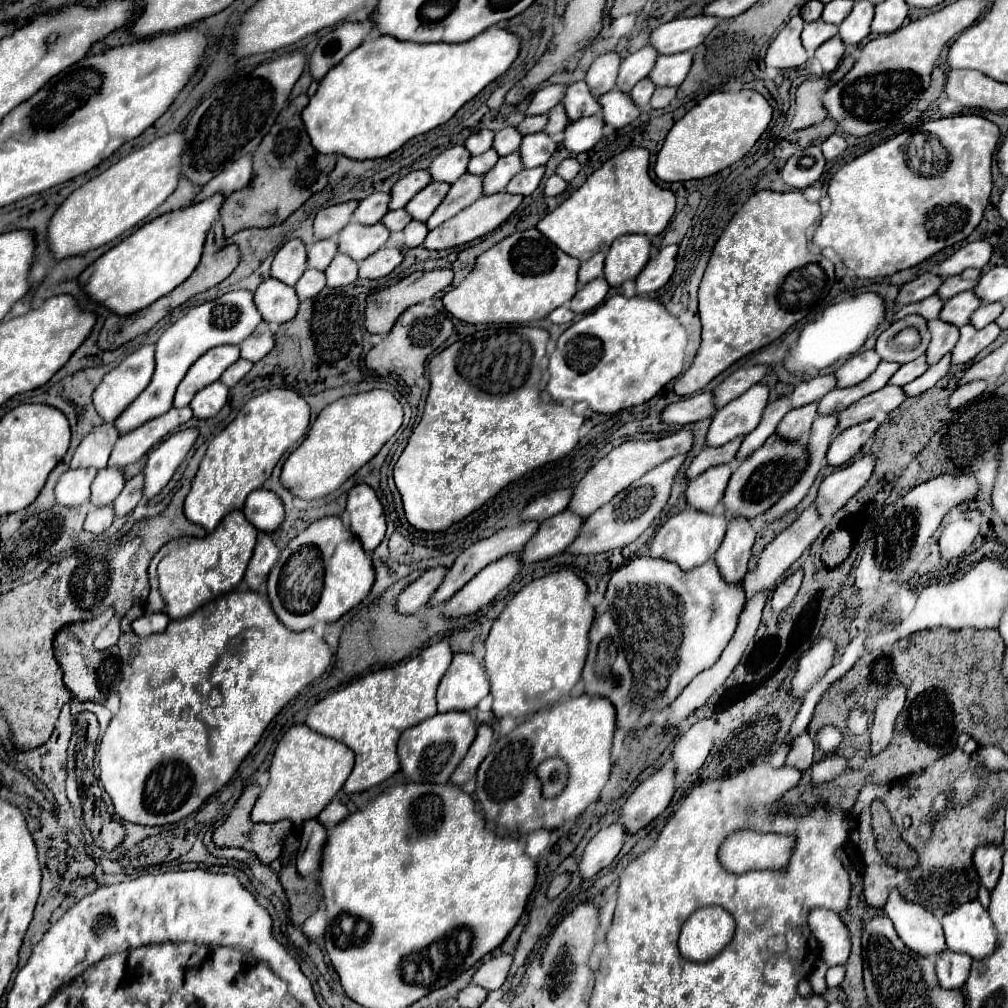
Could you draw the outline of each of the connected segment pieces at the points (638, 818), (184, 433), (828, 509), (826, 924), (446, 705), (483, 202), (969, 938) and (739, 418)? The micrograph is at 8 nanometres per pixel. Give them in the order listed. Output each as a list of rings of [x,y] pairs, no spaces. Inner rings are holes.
[[[665,766],[643,780],[621,806],[621,824],[627,834],[635,834],[655,820],[671,802],[675,792],[675,770]]]
[[[195,428],[181,430],[151,450],[147,464],[143,468],[143,478],[145,478],[143,498],[145,500],[151,500],[167,486],[167,482],[173,478],[175,470],[179,468],[179,464],[185,460],[187,452],[191,450],[195,438],[197,438]]]
[[[861,456],[853,464],[847,464],[845,468],[825,476],[815,500],[817,514],[829,518],[839,508],[843,508],[847,500],[865,486],[867,478],[873,472],[873,462],[873,456]]]
[[[811,910],[807,922],[821,944],[821,958],[825,962],[847,962],[851,940],[841,918],[831,910]]]
[[[461,652],[453,656],[453,662],[437,688],[439,712],[471,710],[489,694],[489,680],[485,668],[473,654]]]
[[[499,192],[499,194],[491,194],[491,196],[481,196],[477,202],[473,202],[469,208],[461,210],[457,216],[453,216],[451,220],[443,222],[439,228],[431,230],[423,242],[423,246],[427,250],[443,250],[443,248],[453,248],[453,246],[461,246],[465,242],[471,242],[475,238],[481,238],[489,232],[493,232],[497,226],[501,226],[509,214],[521,204],[523,196],[513,196],[513,194],[505,194],[505,192]]]
[[[979,900],[947,912],[941,924],[947,948],[953,952],[967,952],[971,958],[985,958],[987,954],[993,954],[997,946],[989,912],[979,904]]]
[[[763,384],[751,386],[745,394],[715,412],[707,430],[707,446],[723,446],[737,436],[747,436],[761,422],[767,406],[769,388]]]

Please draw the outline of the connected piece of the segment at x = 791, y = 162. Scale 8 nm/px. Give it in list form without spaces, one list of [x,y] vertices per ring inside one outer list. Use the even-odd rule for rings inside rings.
[[[809,146],[795,152],[787,160],[785,168],[781,170],[781,176],[783,176],[783,182],[789,184],[791,188],[803,190],[821,178],[823,168],[825,168],[825,158],[821,154],[821,148]]]

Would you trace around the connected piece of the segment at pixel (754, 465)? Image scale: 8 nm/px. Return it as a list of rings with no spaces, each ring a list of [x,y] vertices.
[[[777,434],[767,438],[767,442],[755,450],[747,460],[735,468],[731,474],[729,486],[723,496],[723,506],[725,506],[725,516],[731,518],[745,518],[751,520],[763,512],[767,512],[797,480],[799,474],[807,466],[807,452],[805,446],[795,444],[795,442],[785,442]]]

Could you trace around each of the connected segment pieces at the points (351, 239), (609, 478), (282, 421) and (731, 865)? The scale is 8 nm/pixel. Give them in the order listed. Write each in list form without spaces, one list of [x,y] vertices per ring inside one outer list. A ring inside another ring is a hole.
[[[349,222],[337,234],[337,246],[339,252],[351,256],[355,262],[361,262],[373,252],[377,252],[381,246],[385,246],[387,238],[389,232],[381,222],[373,226],[359,226],[357,222]]]
[[[679,430],[675,434],[669,434],[665,438],[659,440],[631,440],[631,442],[623,442],[621,446],[613,448],[605,458],[601,458],[583,478],[581,482],[575,486],[575,492],[571,496],[571,502],[567,506],[569,512],[575,512],[581,518],[587,518],[589,514],[593,514],[599,506],[607,504],[607,500],[611,500],[615,494],[619,494],[621,490],[629,488],[635,480],[639,480],[645,472],[653,470],[655,466],[663,464],[663,460],[669,460],[677,454],[687,454],[693,446],[693,434],[689,430]]]
[[[267,390],[251,398],[237,418],[209,442],[185,500],[187,518],[213,530],[229,510],[243,506],[249,492],[263,486],[279,458],[305,436],[307,426],[309,404],[293,390]]]
[[[741,828],[731,832],[721,848],[719,848],[719,862],[725,870],[733,874],[743,874],[749,870],[785,870],[789,864],[789,858],[793,854],[795,838],[785,834],[763,834],[751,828]]]

